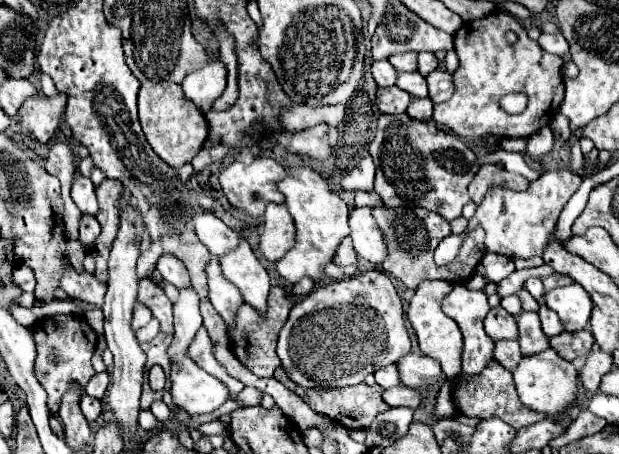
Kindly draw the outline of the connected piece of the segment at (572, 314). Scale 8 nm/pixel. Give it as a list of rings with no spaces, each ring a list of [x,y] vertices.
[[[578,283],[556,287],[546,293],[546,305],[558,313],[566,331],[582,331],[588,327],[592,301],[584,287],[580,287]]]

